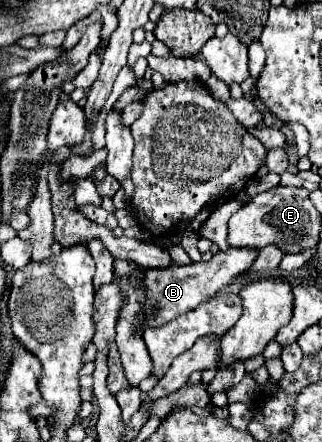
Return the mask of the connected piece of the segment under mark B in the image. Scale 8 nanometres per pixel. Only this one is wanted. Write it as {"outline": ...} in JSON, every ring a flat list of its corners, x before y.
{"outline":[[227,248,227,250,219,250,209,262,197,262,189,266,171,266,169,270,147,270,145,282,149,282,149,298,145,300,143,308,149,308,149,306,157,308,157,316,147,322,151,326,157,326,177,318,179,314,195,310,197,304,205,302,205,298,211,298,223,286,229,286,237,274,249,270,257,254,259,250,253,250,253,248]]}

